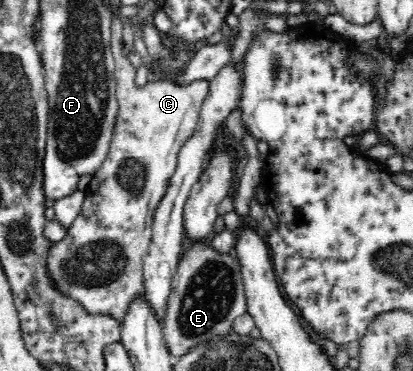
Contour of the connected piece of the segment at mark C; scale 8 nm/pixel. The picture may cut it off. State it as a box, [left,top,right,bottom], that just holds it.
[47,17,210,323]

